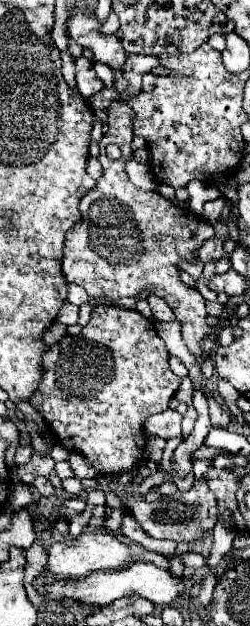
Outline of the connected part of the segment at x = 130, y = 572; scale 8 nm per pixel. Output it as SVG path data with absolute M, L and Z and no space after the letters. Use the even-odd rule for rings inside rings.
M132 563L124 569L118 569L118 571L96 571L92 573L90 577L84 577L80 581L52 581L46 585L46 593L52 597L52 599L60 599L60 597L70 597L70 599L76 599L80 603L88 603L88 605L110 605L112 601L124 597L124 595L138 595L138 597L144 597L148 601L152 601L154 605L172 605L186 589L186 583L184 579L178 579L174 577L168 569L160 569L156 567L154 563Z

